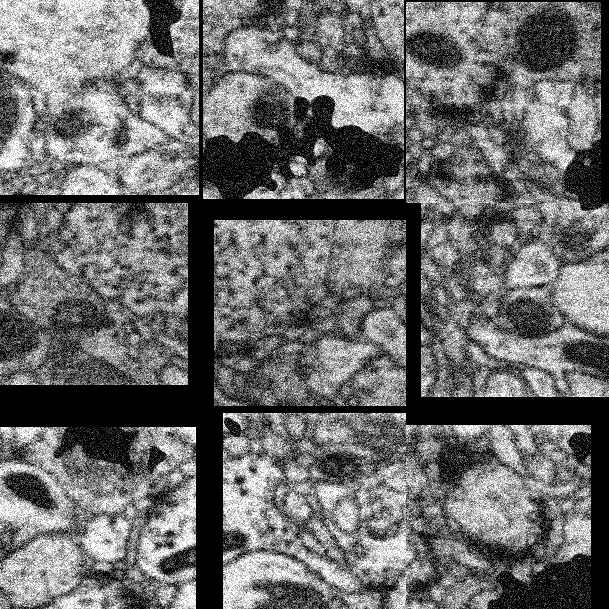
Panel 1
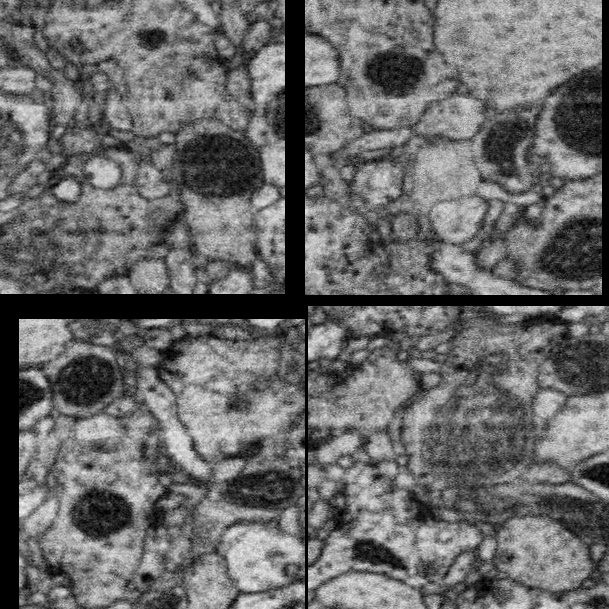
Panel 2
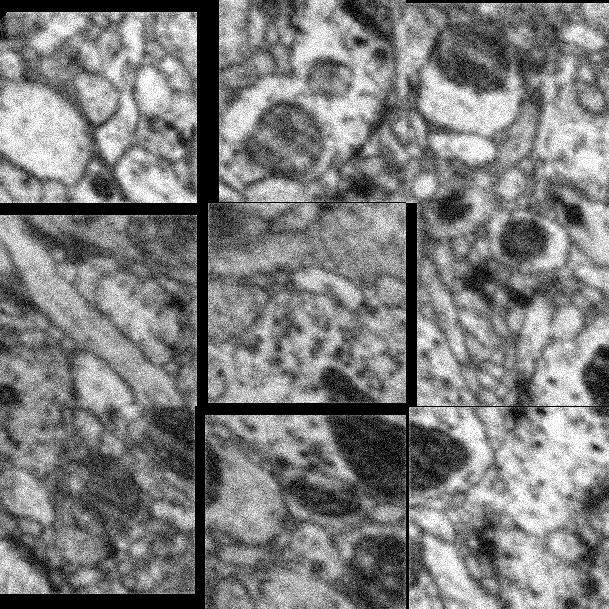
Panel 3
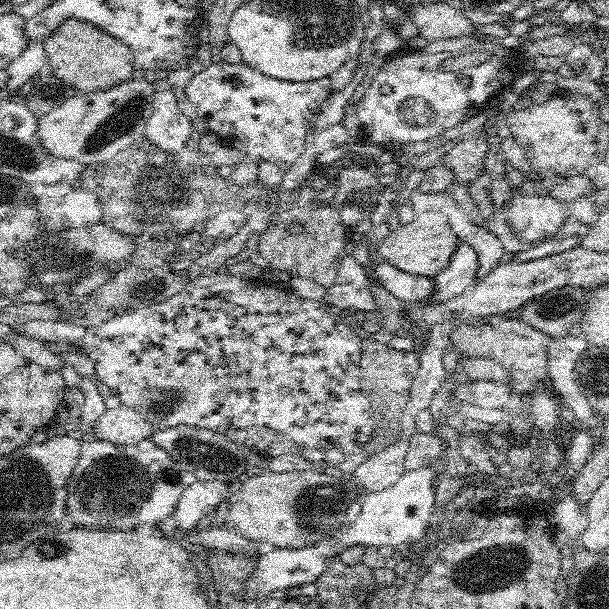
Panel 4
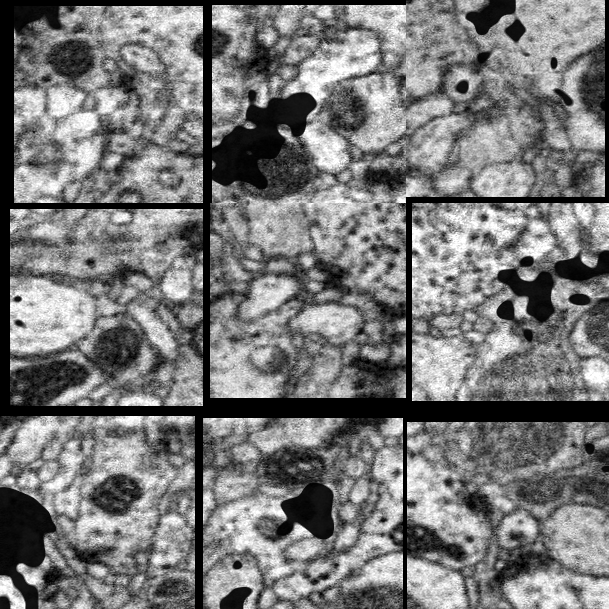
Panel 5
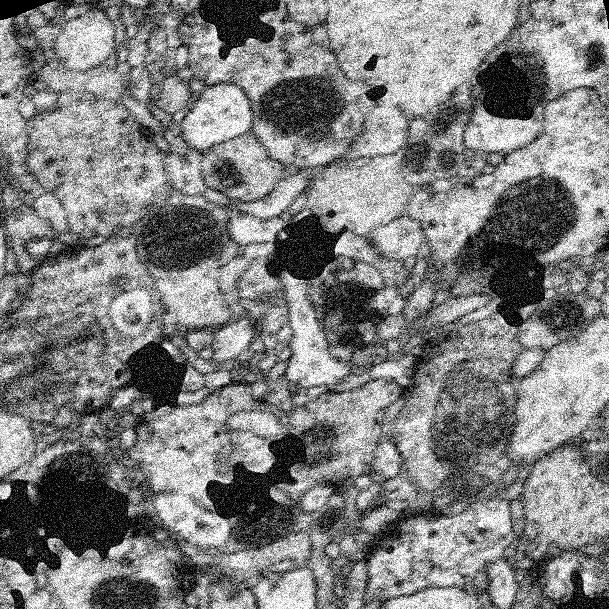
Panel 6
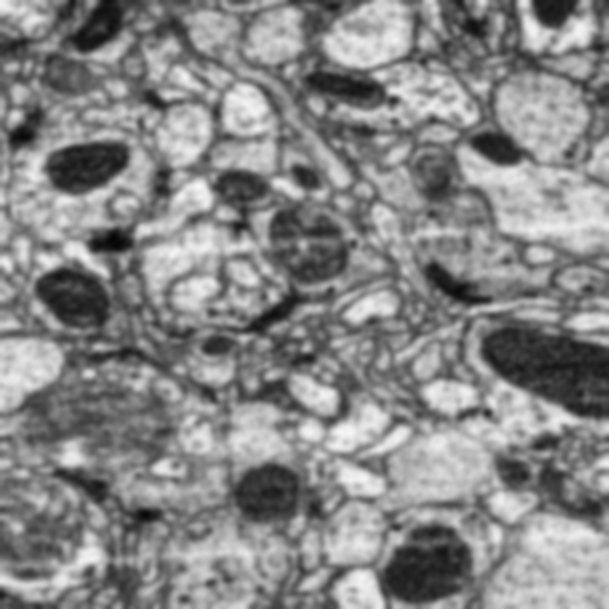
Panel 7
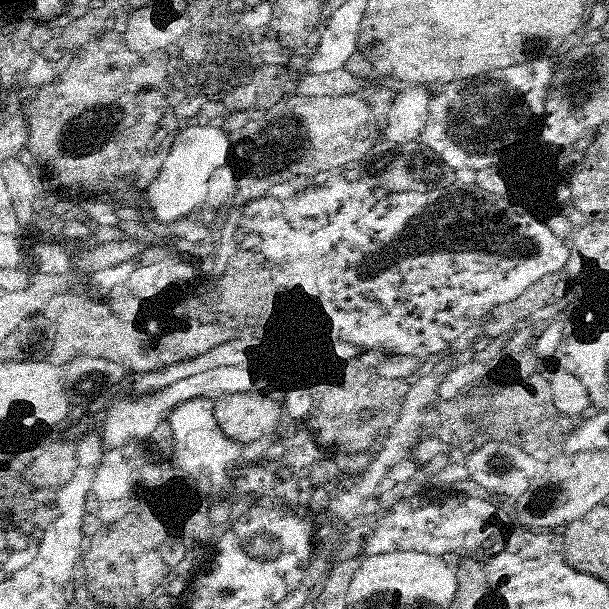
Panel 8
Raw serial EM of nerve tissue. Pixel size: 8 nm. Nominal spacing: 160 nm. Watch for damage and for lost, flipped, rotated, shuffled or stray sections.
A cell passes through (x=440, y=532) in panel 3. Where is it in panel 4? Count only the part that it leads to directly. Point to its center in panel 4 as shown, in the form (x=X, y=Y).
(x=124, y=425)

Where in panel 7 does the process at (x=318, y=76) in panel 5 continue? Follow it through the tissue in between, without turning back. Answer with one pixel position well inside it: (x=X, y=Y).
(x=357, y=591)

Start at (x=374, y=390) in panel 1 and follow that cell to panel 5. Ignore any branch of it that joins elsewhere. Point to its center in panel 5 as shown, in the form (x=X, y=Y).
(x=238, y=389)

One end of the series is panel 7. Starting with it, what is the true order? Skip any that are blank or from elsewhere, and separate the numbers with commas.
7, 6, 2, 5, 1, 4, 8, 3

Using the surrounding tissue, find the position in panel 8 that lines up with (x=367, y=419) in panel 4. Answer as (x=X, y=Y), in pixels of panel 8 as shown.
(x=255, y=243)

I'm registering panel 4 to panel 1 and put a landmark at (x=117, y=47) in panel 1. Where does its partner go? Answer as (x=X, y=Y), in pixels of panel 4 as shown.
(x=161, y=561)

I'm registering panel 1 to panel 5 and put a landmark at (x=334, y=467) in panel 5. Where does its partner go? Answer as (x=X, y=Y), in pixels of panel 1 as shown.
(x=311, y=470)

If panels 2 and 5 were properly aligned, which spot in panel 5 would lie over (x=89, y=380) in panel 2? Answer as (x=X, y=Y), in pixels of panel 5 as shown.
(x=122, y=362)

